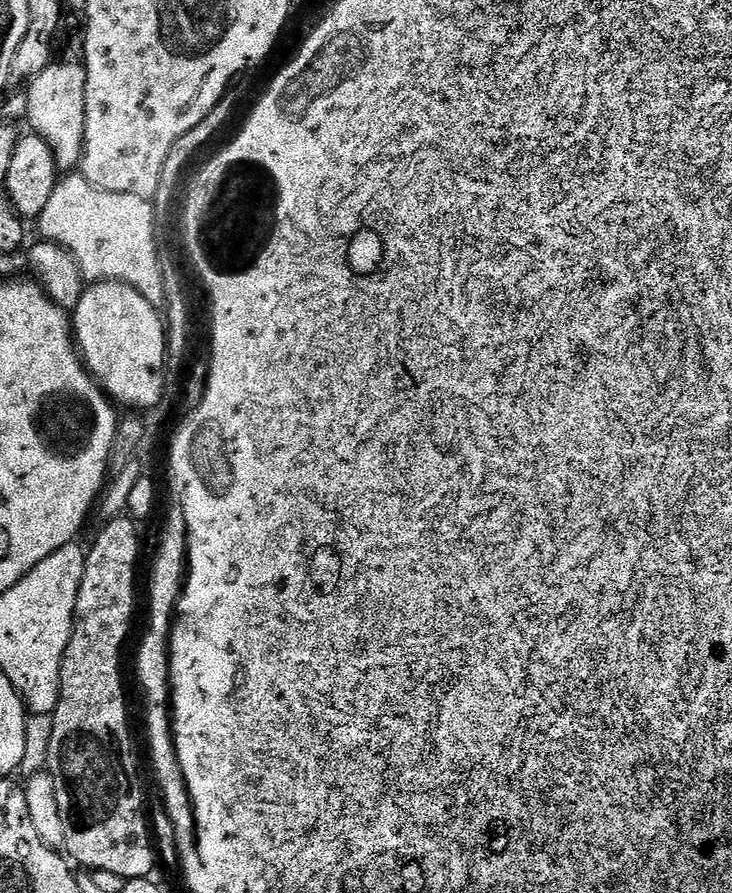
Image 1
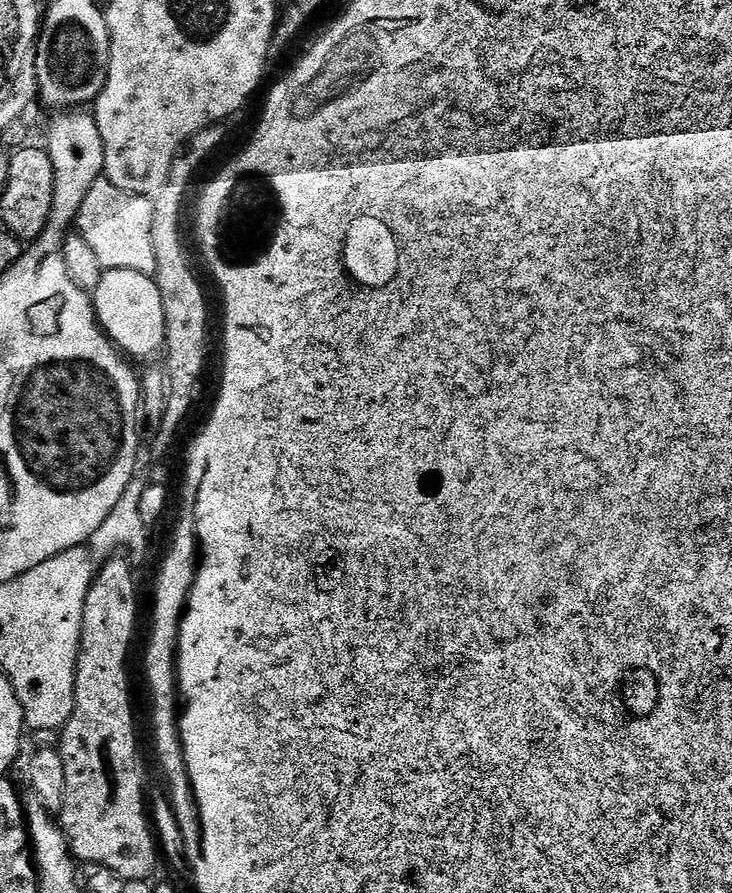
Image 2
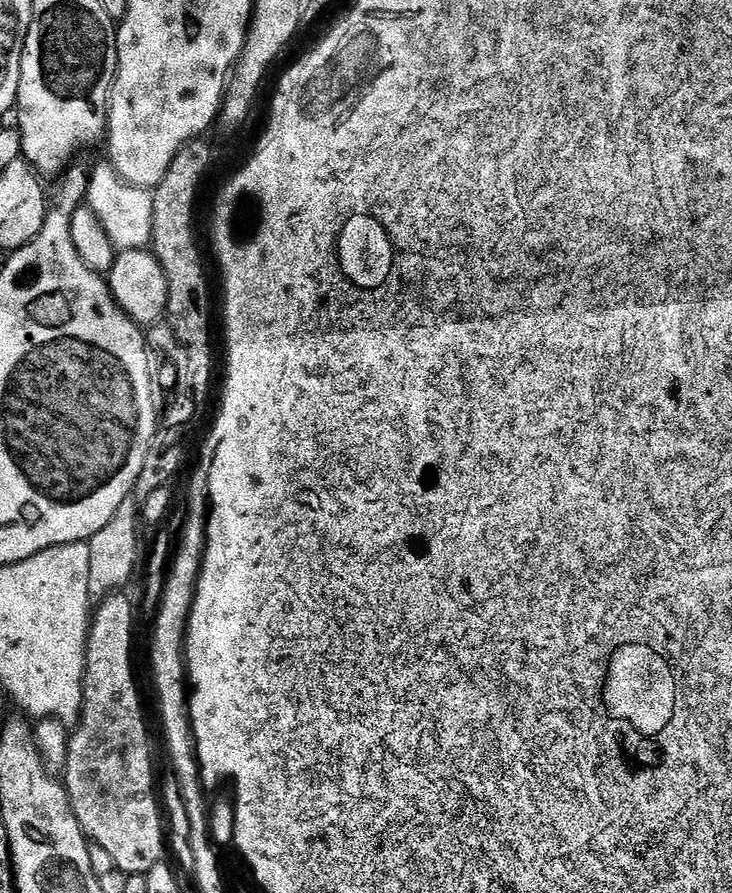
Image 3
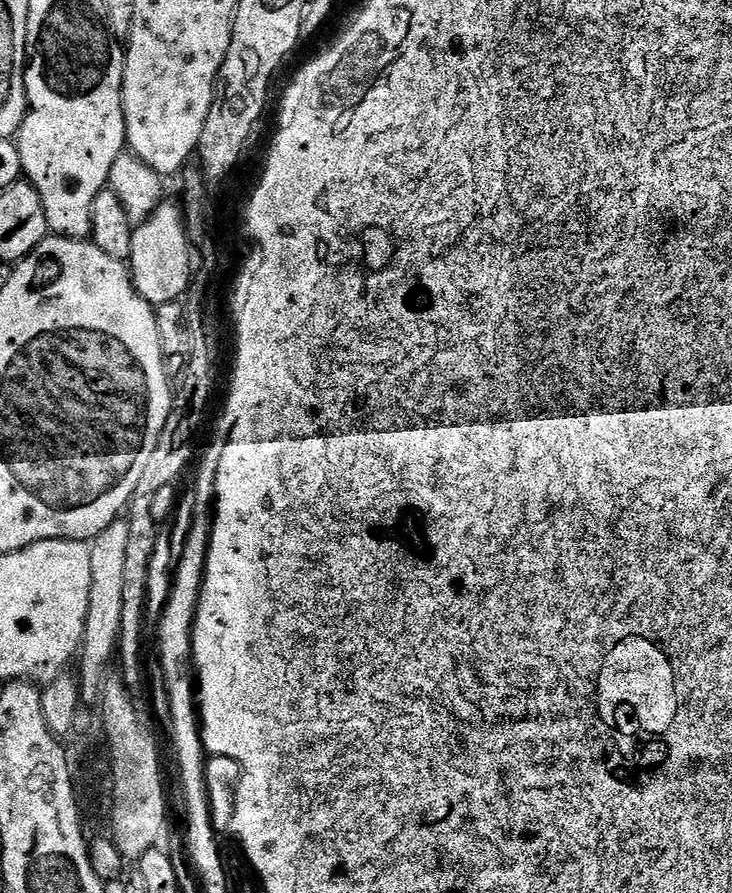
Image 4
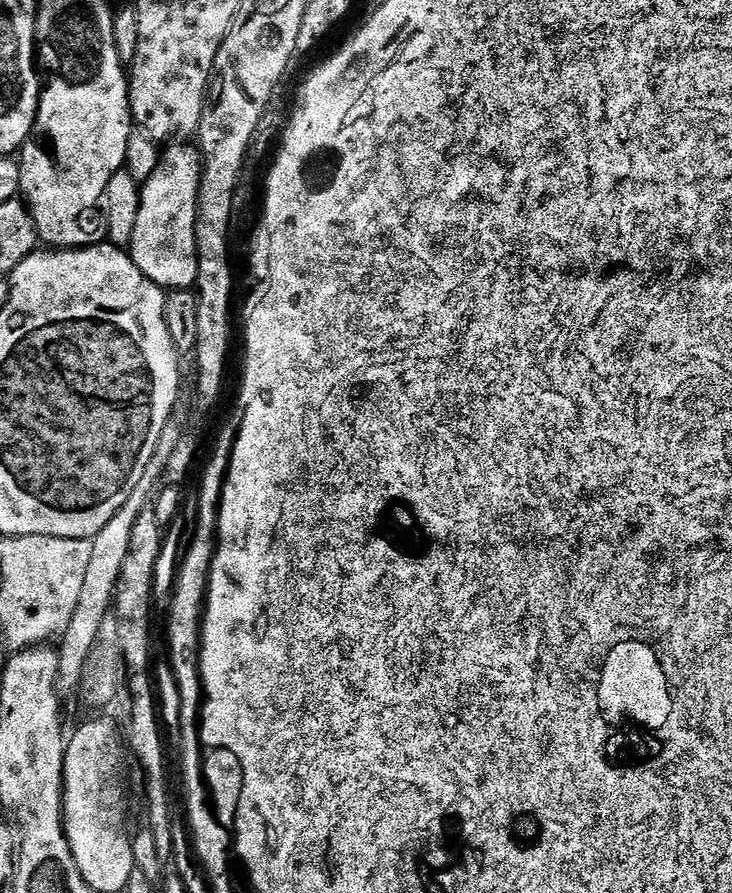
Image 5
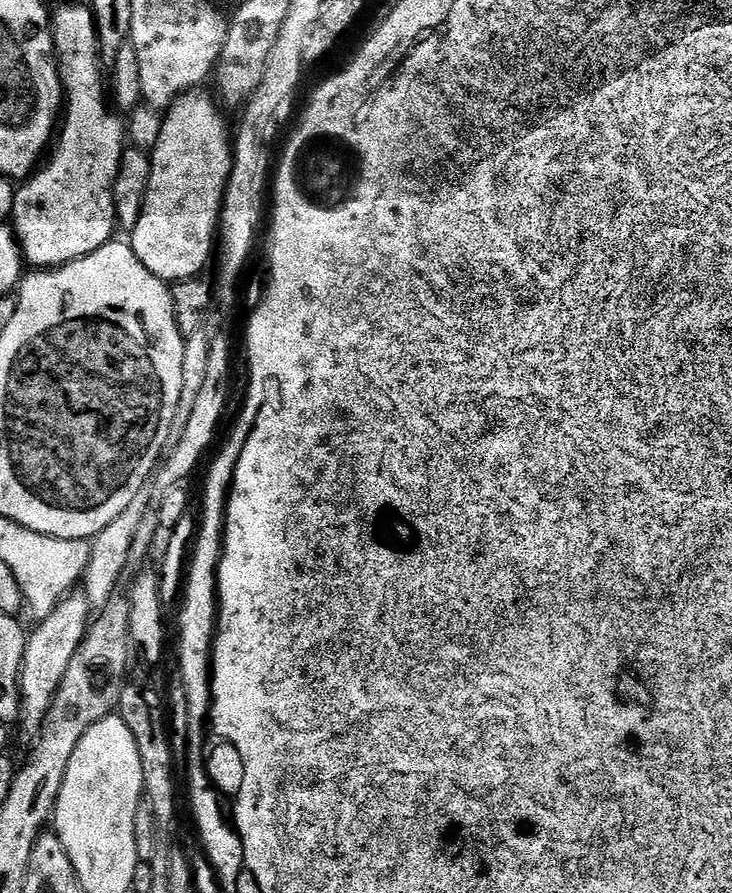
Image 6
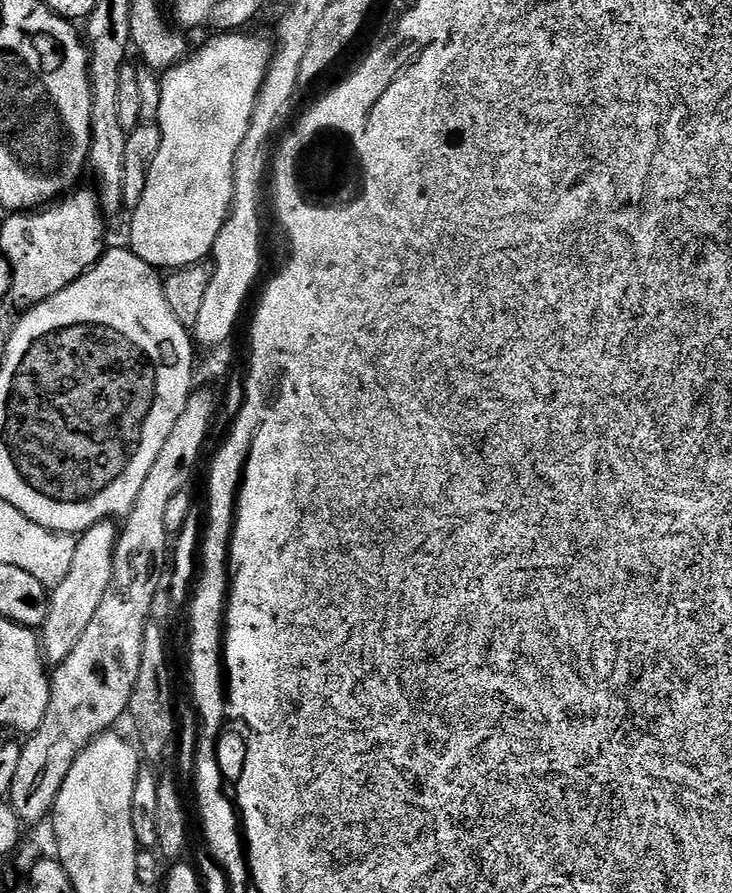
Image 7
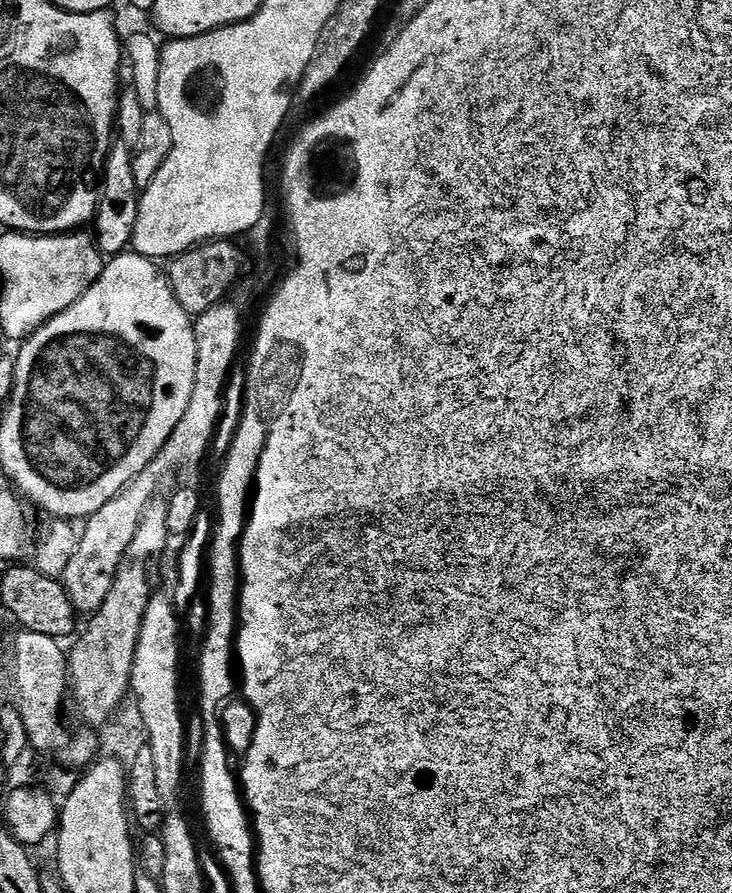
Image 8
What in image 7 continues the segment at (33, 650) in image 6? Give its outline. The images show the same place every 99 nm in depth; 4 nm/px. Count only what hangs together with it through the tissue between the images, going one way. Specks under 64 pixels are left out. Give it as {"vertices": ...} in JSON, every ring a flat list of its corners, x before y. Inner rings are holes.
{"vertices":[[112,522,96,524,90,530,79,533,70,574,66,574,66,578,62,578,62,582,51,589,48,618,42,629,42,651,49,665,61,664,70,650,78,646,78,638,82,638,86,626,90,626,102,602,102,594,106,594,106,586,110,586,118,535,117,525,114,525]]}

